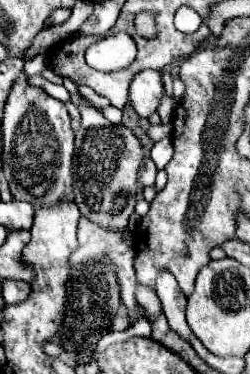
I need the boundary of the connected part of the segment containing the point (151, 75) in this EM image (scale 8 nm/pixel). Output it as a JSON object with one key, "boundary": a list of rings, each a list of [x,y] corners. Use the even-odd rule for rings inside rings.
{"boundary":[[[143,70],[131,80],[129,102],[141,118],[149,118],[157,110],[161,96],[163,96],[163,82],[159,72]]]}

